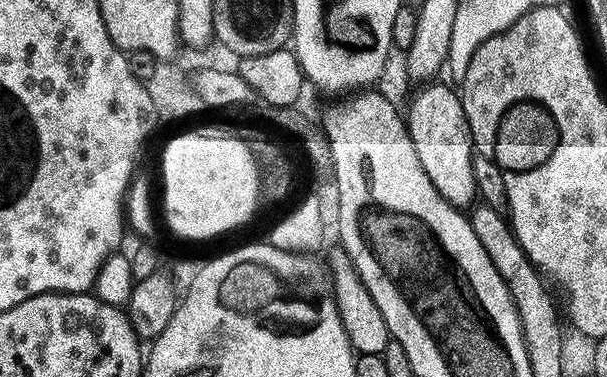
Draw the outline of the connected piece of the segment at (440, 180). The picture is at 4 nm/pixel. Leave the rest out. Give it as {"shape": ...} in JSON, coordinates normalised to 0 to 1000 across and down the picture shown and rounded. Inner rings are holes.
{"shape":[[[730,223],[700,225],[671,294],[674,361],[690,406],[690,427],[710,469],[717,501],[741,544],[766,554],[787,525],[786,475],[779,467],[781,387],[774,377],[773,324],[759,276],[758,249]],[[713,228],[715,231],[707,231]],[[773,538],[773,541],[771,541]]]}

